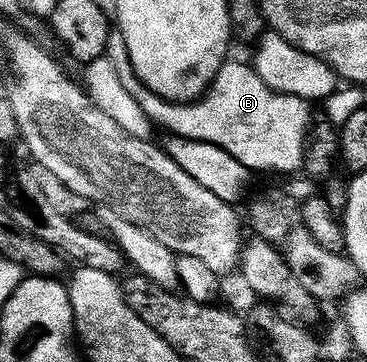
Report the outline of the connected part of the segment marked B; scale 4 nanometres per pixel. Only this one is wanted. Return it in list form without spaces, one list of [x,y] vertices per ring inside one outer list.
[[[226,59],[217,74],[213,76],[209,88],[195,101],[166,101],[159,94],[148,91],[143,95],[134,94],[135,102],[139,103],[139,107],[154,126],[162,125],[166,129],[164,131],[166,134],[215,143],[223,147],[223,151],[235,155],[235,159],[239,159],[239,163],[243,163],[251,171],[274,169],[277,173],[289,173],[292,169],[302,168],[305,135],[311,124],[310,102],[304,101],[302,97],[287,95],[267,87],[267,83],[259,79],[252,64],[245,62],[244,65],[241,61]]]

